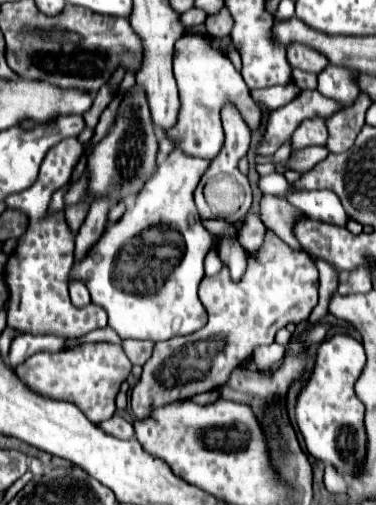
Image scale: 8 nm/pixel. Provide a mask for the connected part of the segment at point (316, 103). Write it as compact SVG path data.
M305 90L289 104L273 110L265 124L265 138L259 146L259 154L273 156L279 146L291 140L297 126L307 118L329 118L335 112L343 110L343 104L331 98L321 96L317 90Z

